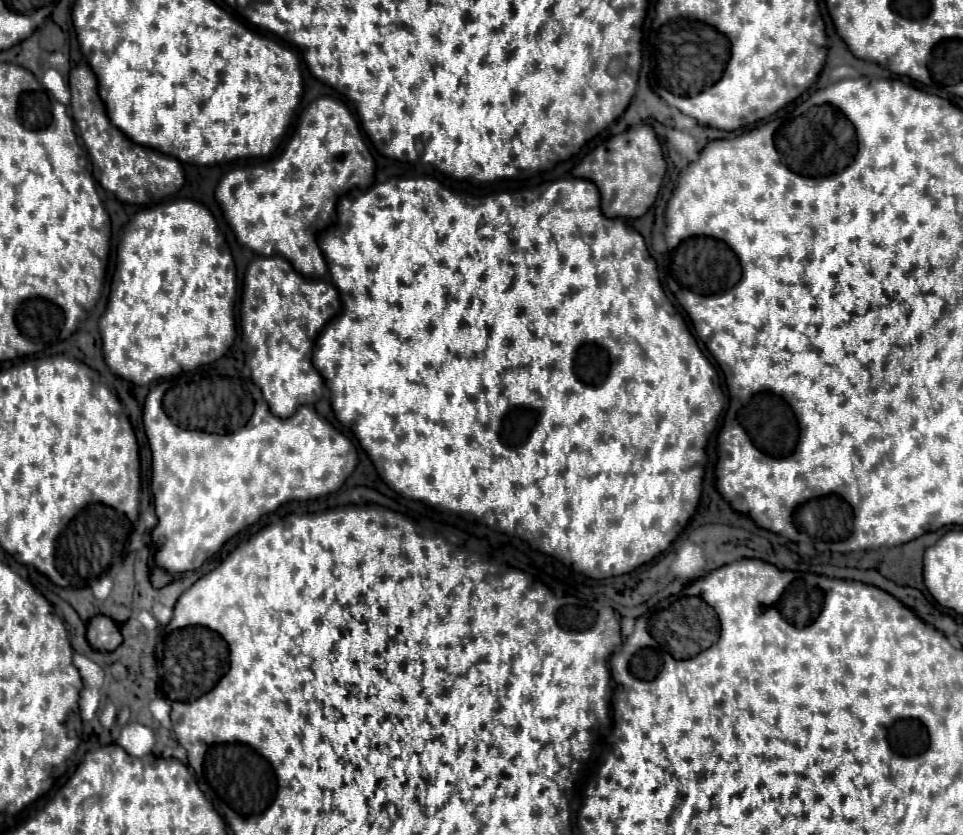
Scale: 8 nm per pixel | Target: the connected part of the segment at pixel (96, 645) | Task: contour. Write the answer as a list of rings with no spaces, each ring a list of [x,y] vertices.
[[[104,615],[90,619],[86,637],[88,637],[88,643],[92,645],[92,649],[96,649],[96,651],[114,651],[122,643],[118,625]]]

